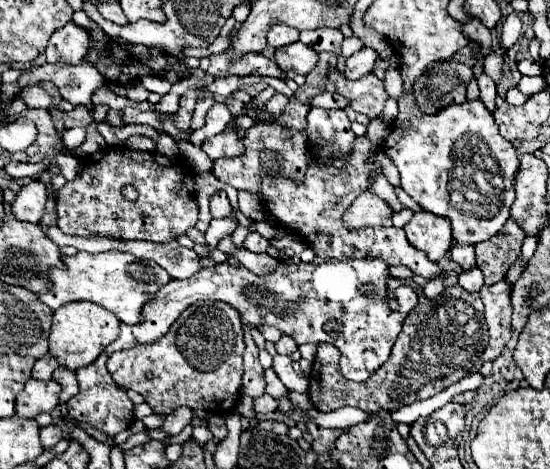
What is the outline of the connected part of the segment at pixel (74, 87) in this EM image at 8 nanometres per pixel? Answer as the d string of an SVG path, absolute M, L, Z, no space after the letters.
M86 58L74 66L56 62L56 64L44 64L44 66L32 68L28 72L24 72L18 82L20 82L20 88L26 88L30 84L44 82L44 80L54 82L58 86L62 98L68 100L70 104L74 104L74 106L82 104L89 109L93 108L90 98L92 98L94 90L104 86L104 76L100 72L96 72L94 64L90 64Z

